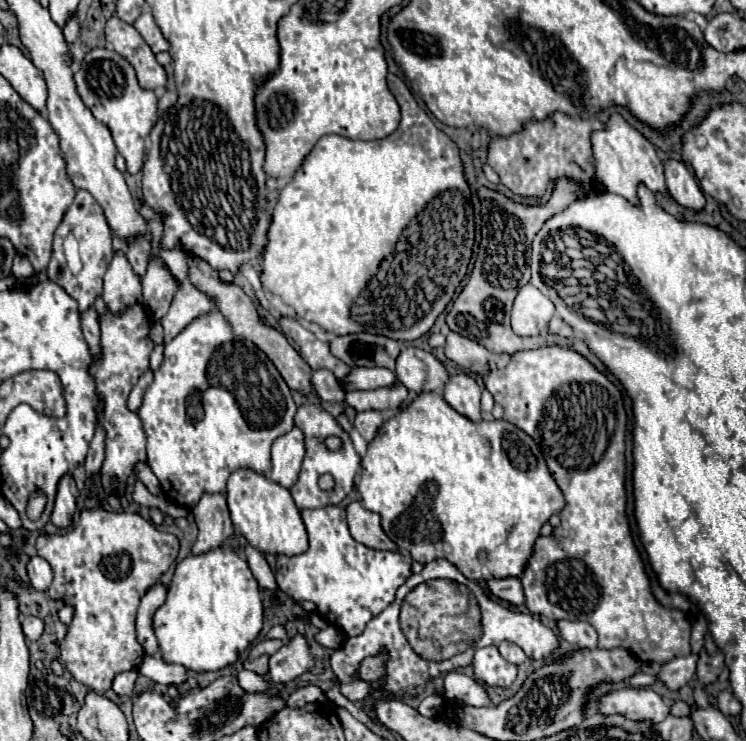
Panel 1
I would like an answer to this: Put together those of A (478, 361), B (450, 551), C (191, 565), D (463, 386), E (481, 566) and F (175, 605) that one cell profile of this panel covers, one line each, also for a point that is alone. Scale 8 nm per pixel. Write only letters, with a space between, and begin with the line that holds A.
A
B E
C F
D

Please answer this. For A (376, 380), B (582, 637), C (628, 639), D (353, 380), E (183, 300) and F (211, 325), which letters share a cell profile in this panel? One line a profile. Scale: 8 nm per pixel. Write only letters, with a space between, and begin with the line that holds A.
A D
B
C
E
F

